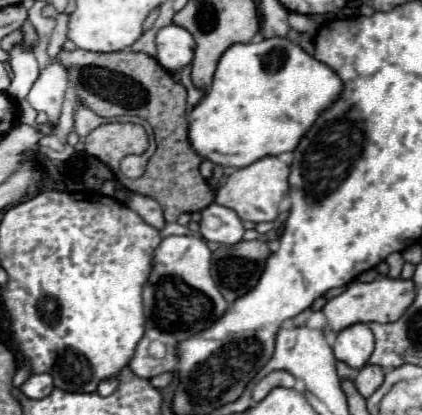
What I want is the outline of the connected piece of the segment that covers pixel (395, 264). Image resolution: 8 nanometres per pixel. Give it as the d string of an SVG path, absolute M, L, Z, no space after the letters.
M394 252L394 254L390 254L388 258L386 258L386 264L390 266L390 278L398 278L400 276L400 268L402 268L402 264L404 264L404 258L402 258L402 254L398 254L398 252Z

